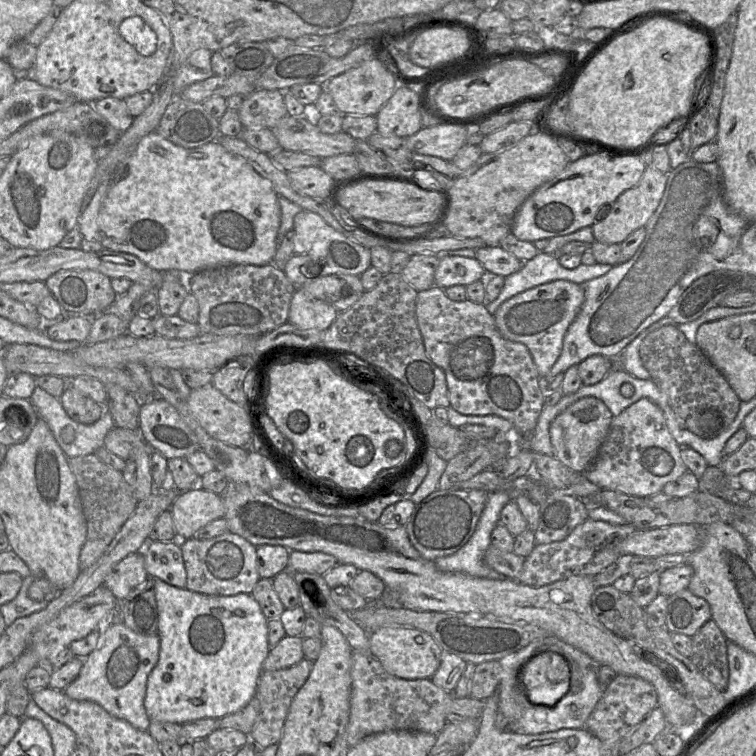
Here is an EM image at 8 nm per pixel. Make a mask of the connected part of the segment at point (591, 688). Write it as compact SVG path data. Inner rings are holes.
M557 637L538 638L524 648L498 661L501 666L501 680L498 686L498 710L509 720L509 730L514 733L541 734L563 728L581 729L585 726L605 689L598 681L598 670L601 664L578 648L559 640ZM549 646L556 646L563 651L563 658L571 669L569 692L551 707L532 704L519 684L520 669L525 666L531 657L547 651Z

